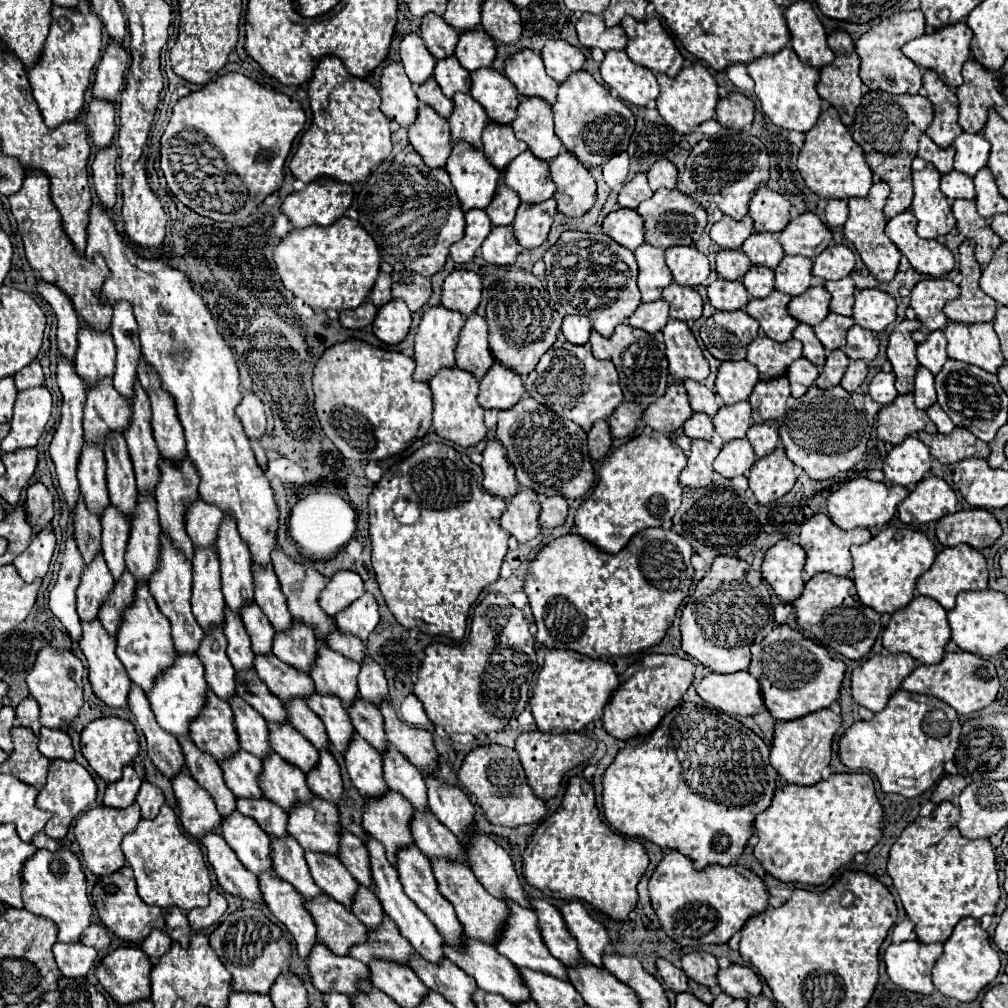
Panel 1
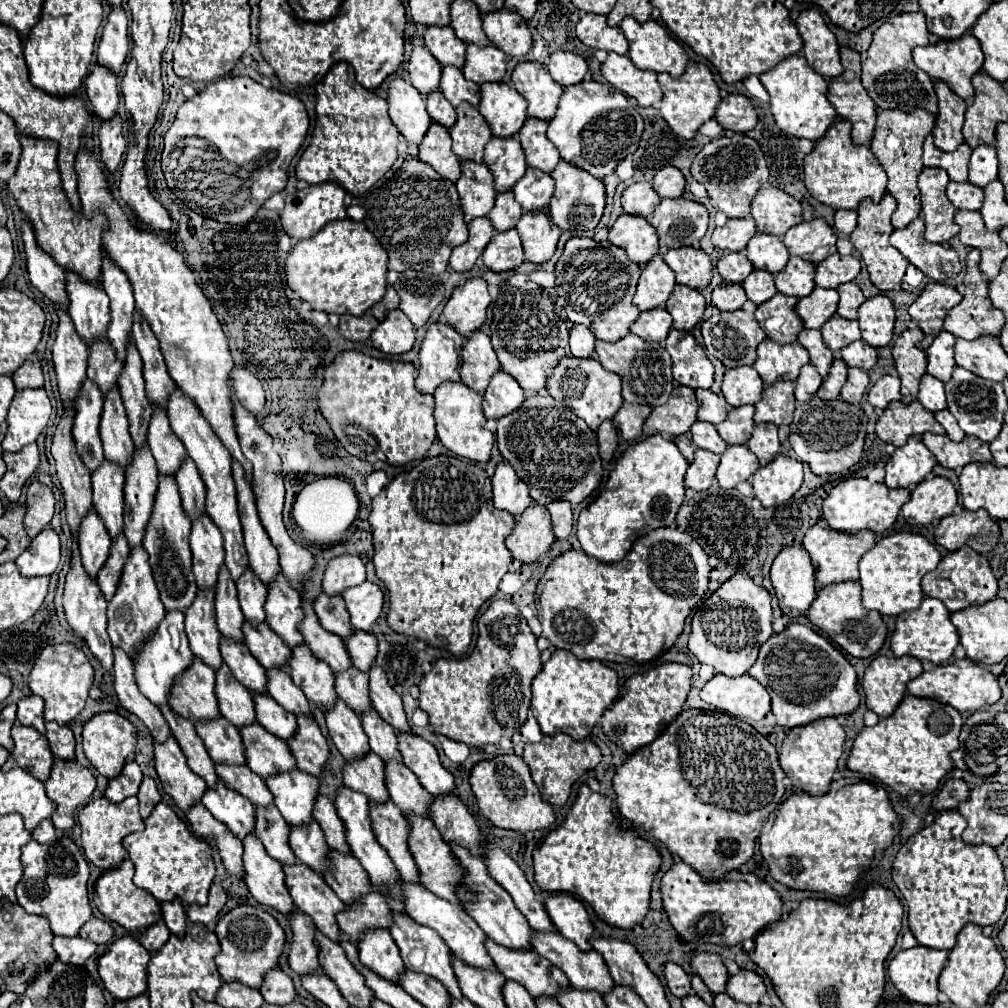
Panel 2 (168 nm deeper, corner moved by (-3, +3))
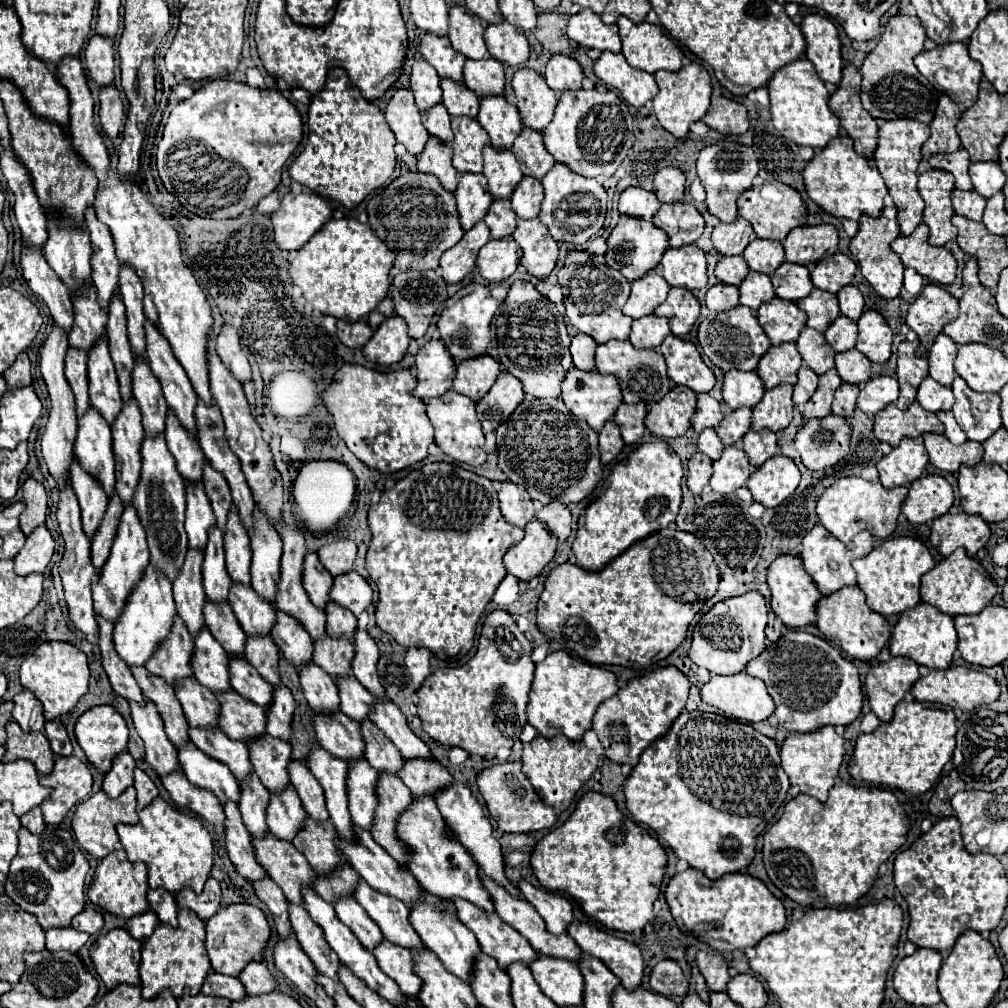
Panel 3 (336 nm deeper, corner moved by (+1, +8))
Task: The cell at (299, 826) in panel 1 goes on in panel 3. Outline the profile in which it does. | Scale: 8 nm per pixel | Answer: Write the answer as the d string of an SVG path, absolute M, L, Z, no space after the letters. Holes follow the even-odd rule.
M263 735L255 743L247 743L251 765L261 783L271 791L279 793L289 785L287 763L291 761L291 747L283 739Z

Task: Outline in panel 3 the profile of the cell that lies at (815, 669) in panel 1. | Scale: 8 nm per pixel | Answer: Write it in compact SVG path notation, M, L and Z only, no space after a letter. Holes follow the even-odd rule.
M789 631L777 643L767 645L759 657L749 661L745 671L765 681L777 705L775 717L779 725L791 733L813 733L825 725L847 727L861 713L863 691L857 667L843 659L839 649L821 637Z

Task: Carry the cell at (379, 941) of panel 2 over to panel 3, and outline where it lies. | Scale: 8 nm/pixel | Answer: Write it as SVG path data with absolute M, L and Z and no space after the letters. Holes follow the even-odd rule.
M339 899L339 903L333 903L333 907L337 917L355 933L365 949L373 951L375 945L383 941L381 929L373 919L369 919L365 909L355 899Z

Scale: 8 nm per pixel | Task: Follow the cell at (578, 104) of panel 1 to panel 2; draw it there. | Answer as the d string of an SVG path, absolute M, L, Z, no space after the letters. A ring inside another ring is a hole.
M587 78L575 86L567 86L561 94L555 118L549 122L547 138L555 144L561 158L583 168L595 178L603 178L639 146L643 118L629 98L609 84Z

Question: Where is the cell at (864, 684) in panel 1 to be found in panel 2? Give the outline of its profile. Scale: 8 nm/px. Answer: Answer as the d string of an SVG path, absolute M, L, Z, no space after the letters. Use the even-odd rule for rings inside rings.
M877 656L871 660L861 682L867 708L879 718L889 716L905 696L907 682L919 676L919 672L923 672L923 668L915 656Z

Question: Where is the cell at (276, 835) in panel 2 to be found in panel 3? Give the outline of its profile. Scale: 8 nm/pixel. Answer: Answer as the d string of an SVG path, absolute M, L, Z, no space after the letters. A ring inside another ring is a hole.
M247 775L247 779L239 781L241 785L241 799L239 799L239 811L243 817L243 823L251 835L263 837L269 829L265 823L265 809L269 803L269 791L259 783L259 777Z

